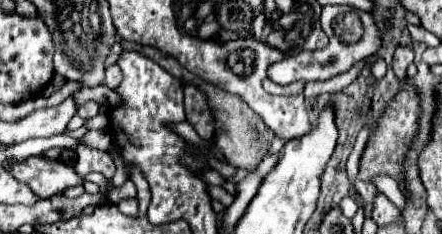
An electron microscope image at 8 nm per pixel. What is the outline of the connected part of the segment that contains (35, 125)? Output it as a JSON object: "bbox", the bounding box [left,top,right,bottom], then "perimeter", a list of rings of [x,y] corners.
{"bbox":[20,95,76,139],"perimeter":[[[70,95],[66,101],[62,101],[58,107],[48,107],[48,109],[36,109],[34,113],[30,113],[28,117],[20,119],[24,121],[24,139],[30,137],[52,137],[52,135],[60,135],[70,117],[76,113],[76,101]]]}

